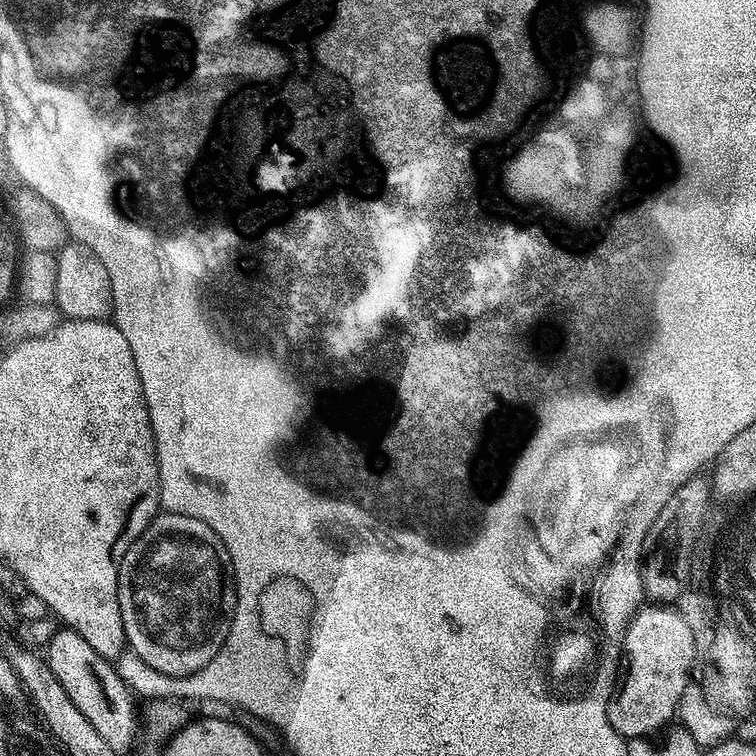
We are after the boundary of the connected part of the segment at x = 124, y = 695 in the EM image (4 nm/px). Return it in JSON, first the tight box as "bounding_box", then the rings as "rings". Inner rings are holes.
{"bounding_box":[46,626,138,754],"rings":[[[64,626],[53,631],[51,640],[46,644],[46,659],[54,678],[62,684],[62,690],[70,696],[70,702],[86,714],[90,726],[106,738],[109,746],[114,746],[117,754],[124,754],[124,751],[133,747],[138,736],[138,712],[132,709],[133,693],[127,684],[122,682],[122,678],[117,674],[115,667],[103,656],[93,650],[82,638],[73,632],[71,628]]]}

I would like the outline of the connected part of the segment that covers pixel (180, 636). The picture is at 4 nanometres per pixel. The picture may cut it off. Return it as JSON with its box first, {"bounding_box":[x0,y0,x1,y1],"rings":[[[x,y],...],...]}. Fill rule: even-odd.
{"bounding_box":[118,512,236,676],"rings":[[[173,512],[157,514],[122,558],[118,570],[118,606],[127,647],[139,654],[142,662],[167,676],[189,676],[202,670],[226,642],[236,609],[236,586],[227,550],[206,522]]]}

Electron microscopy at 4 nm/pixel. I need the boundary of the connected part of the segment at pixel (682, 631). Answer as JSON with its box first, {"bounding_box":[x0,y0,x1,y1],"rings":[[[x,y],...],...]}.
{"bounding_box":[608,607,692,738],"rings":[[[641,607],[636,617],[628,623],[628,630],[624,635],[624,650],[620,654],[618,669],[618,683],[608,703],[608,721],[614,730],[623,736],[625,732],[643,732],[646,738],[652,734],[648,728],[653,728],[656,733],[661,731],[660,720],[668,716],[668,712],[675,714],[672,704],[676,704],[676,696],[680,688],[684,687],[684,672],[688,670],[691,659],[692,637],[687,625],[678,622],[675,613],[664,611],[649,611]]]}

